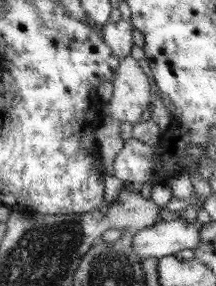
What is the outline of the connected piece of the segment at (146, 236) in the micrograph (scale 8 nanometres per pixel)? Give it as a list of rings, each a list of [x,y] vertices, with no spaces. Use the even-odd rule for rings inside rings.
[[[179,217],[176,220],[159,220],[153,226],[133,234],[132,246],[139,251],[141,260],[173,256],[179,250],[196,249],[200,245],[199,223],[189,223]]]

